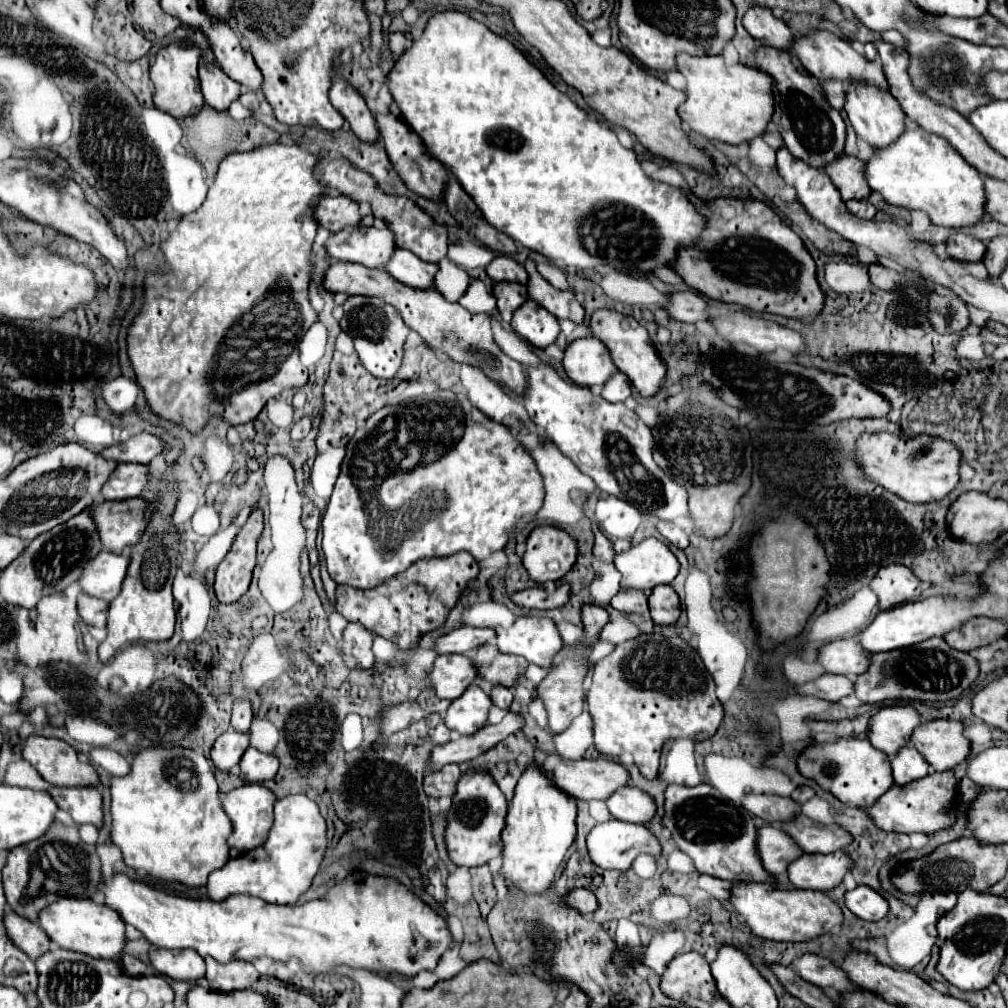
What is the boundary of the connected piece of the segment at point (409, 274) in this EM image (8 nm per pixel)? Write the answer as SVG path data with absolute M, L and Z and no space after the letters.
M396 249L384 269L404 285L410 285L416 289L428 289L434 283L438 265L426 263L414 253L408 253L406 249Z

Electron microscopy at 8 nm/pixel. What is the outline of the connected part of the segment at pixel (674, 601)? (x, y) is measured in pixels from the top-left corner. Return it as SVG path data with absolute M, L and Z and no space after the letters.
M656 585L648 595L648 605L658 625L674 625L680 617L680 599L670 585Z

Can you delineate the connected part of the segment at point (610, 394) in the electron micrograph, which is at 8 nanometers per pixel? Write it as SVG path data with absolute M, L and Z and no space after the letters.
M616 373L614 377L610 377L610 381L604 385L602 397L610 403L620 403L626 401L632 395L632 383L624 373Z

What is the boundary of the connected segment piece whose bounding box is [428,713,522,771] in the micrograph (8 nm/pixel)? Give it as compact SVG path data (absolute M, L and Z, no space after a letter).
M508 713L498 725L486 725L468 737L454 737L446 745L434 747L432 763L428 769L434 771L434 769L442 769L442 765L448 763L464 763L476 759L478 755L486 753L490 747L504 741L508 735L516 733L520 727L522 721L518 721L518 715Z

